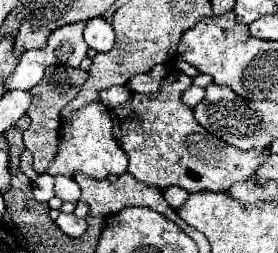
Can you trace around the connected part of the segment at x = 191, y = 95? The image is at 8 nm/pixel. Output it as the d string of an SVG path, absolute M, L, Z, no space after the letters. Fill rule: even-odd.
M192 85L192 87L188 89L188 91L184 91L184 95L182 95L182 101L184 101L186 105L194 107L194 105L198 105L198 103L202 101L204 93L206 93L206 89L204 89L204 87L198 87L198 85Z

